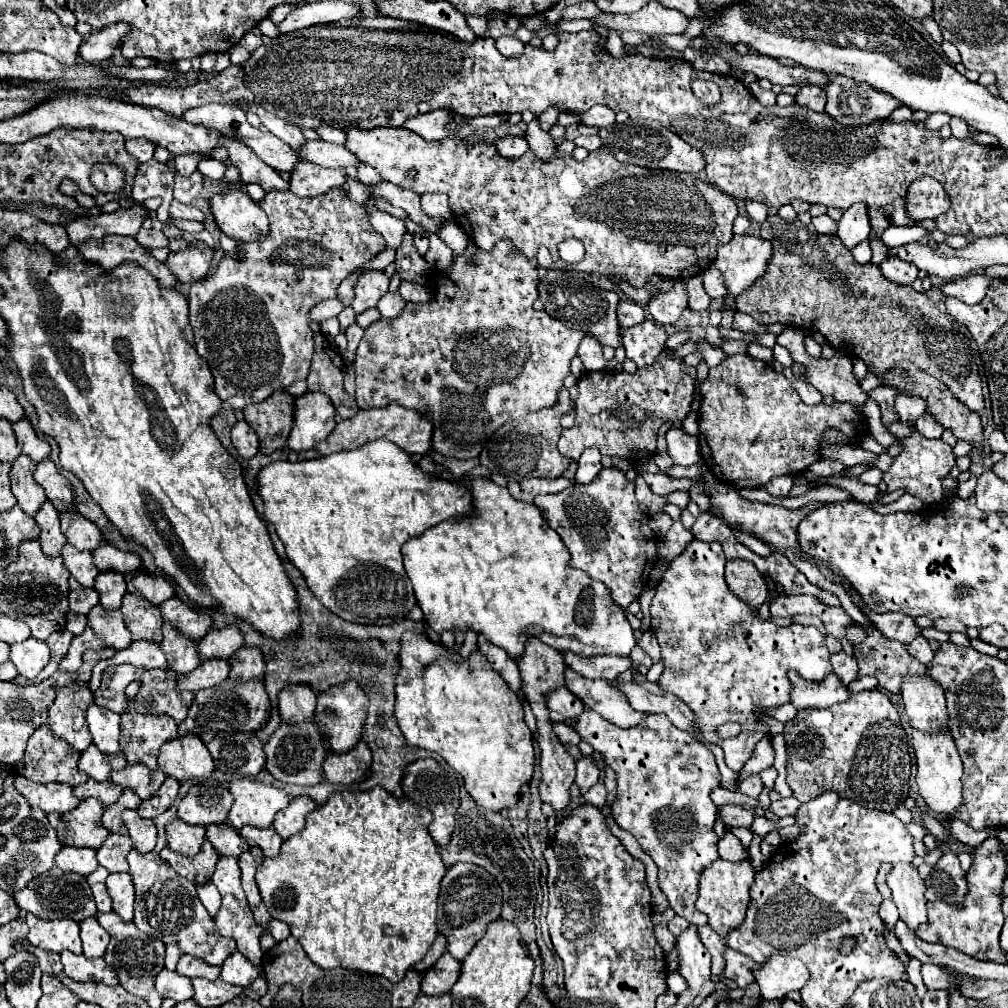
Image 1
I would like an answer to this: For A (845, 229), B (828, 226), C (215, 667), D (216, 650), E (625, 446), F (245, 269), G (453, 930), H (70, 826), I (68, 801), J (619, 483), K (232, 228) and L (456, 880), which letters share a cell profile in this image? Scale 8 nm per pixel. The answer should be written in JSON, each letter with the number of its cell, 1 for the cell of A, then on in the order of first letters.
{"A":1,"B":2,"C":3,"D":4,"E":5,"F":6,"G":7,"H":8,"I":9,"J":10,"K":11,"L":7}

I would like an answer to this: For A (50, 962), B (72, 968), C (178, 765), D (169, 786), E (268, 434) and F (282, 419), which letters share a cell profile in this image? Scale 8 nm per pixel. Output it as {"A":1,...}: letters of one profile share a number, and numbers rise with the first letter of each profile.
{"A":1,"B":2,"C":3,"D":4,"E":5,"F":5}

